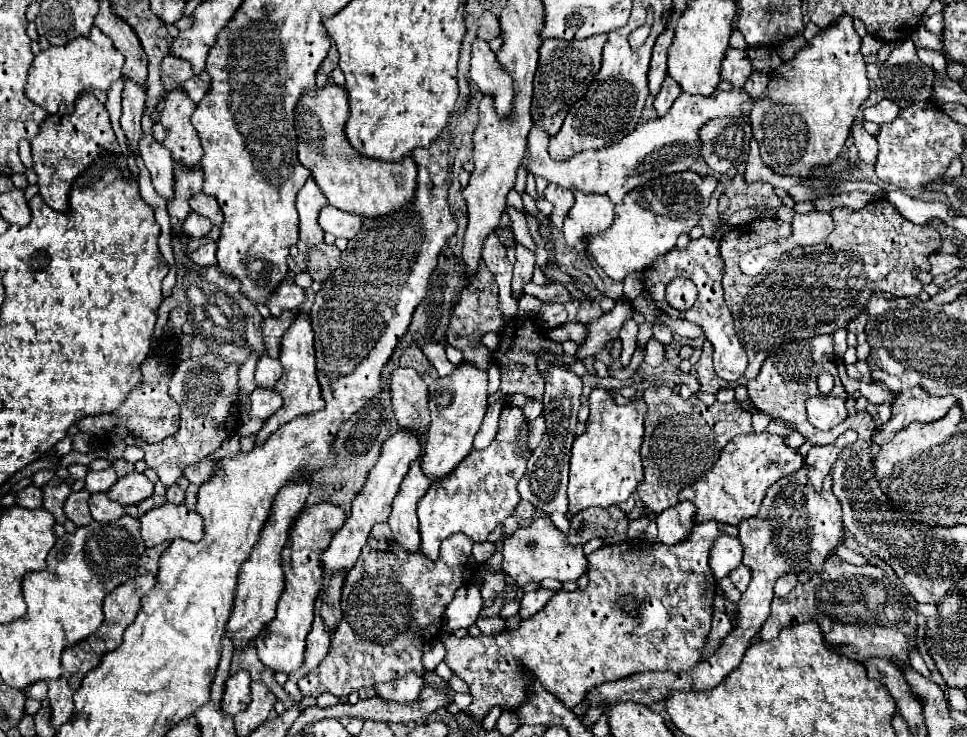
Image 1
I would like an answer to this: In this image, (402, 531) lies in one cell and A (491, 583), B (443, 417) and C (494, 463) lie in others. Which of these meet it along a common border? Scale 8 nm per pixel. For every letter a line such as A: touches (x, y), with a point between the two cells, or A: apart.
A: apart
B: touches (423, 472)
C: touches (418, 517)

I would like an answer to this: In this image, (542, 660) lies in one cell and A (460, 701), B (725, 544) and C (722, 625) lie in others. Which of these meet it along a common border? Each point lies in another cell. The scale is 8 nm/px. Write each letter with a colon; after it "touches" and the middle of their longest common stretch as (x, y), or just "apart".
A: touches (471, 702)
B: touches (709, 552)
C: touches (708, 635)

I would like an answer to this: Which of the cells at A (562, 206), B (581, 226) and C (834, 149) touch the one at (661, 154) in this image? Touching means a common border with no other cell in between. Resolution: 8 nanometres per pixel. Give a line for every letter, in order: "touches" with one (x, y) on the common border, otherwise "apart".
A: touches (562, 187)
B: touches (596, 193)
C: touches (752, 107)

